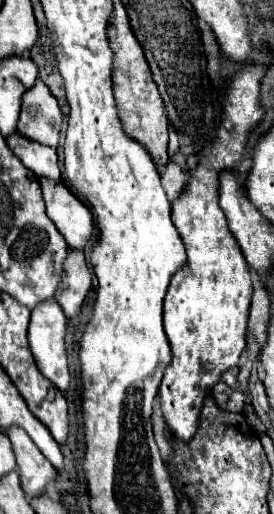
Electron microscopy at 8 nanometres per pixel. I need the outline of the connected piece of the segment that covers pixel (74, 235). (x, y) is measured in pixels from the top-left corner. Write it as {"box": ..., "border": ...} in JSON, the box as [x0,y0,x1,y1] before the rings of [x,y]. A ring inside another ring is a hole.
{"box":[40,177,94,249],"border":[[[42,177],[40,185],[48,217],[54,221],[72,249],[84,249],[94,227],[90,209],[76,195],[72,195],[62,181],[50,181],[48,177]]]}

